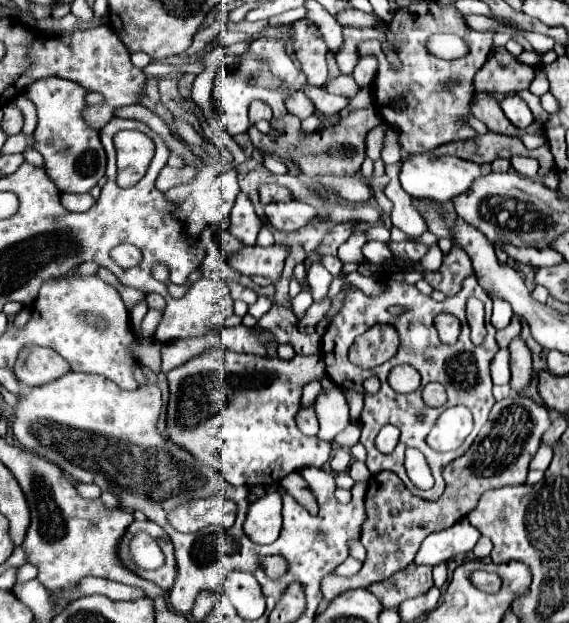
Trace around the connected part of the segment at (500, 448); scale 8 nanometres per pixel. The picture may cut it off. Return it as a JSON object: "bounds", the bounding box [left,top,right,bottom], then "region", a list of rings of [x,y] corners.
{"bounds":[322,395,550,601],"region":[[[510,395],[498,403],[494,403],[488,423],[478,433],[472,447],[454,463],[446,467],[446,491],[438,501],[424,501],[418,495],[412,495],[402,479],[392,471],[382,471],[368,481],[366,491],[366,521],[362,527],[362,545],[366,547],[366,559],[362,569],[344,579],[334,579],[328,575],[322,579],[322,593],[328,601],[334,595],[344,591],[366,587],[374,581],[388,579],[396,571],[402,571],[414,561],[422,541],[434,533],[452,527],[462,517],[466,517],[478,503],[480,495],[506,485],[522,485],[526,481],[528,463],[536,455],[540,437],[550,427],[548,409],[530,397],[524,395]]]}

